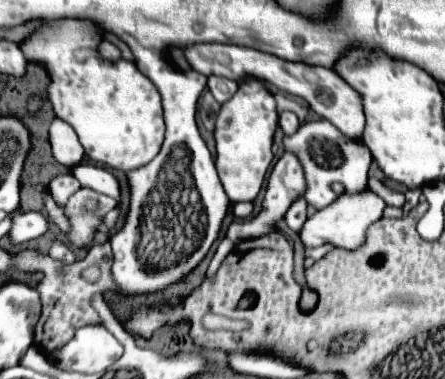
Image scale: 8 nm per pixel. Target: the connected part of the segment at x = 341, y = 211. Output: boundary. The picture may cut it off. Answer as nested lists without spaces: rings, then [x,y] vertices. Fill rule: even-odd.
[[[370,188],[356,192],[356,194],[340,194],[338,200],[328,204],[322,210],[316,210],[312,216],[308,216],[306,224],[300,230],[300,240],[304,242],[306,248],[322,246],[322,244],[332,244],[336,248],[346,248],[346,250],[356,250],[364,244],[366,240],[366,230],[370,224],[378,222],[382,218],[382,212],[386,208],[386,202],[374,194]]]

